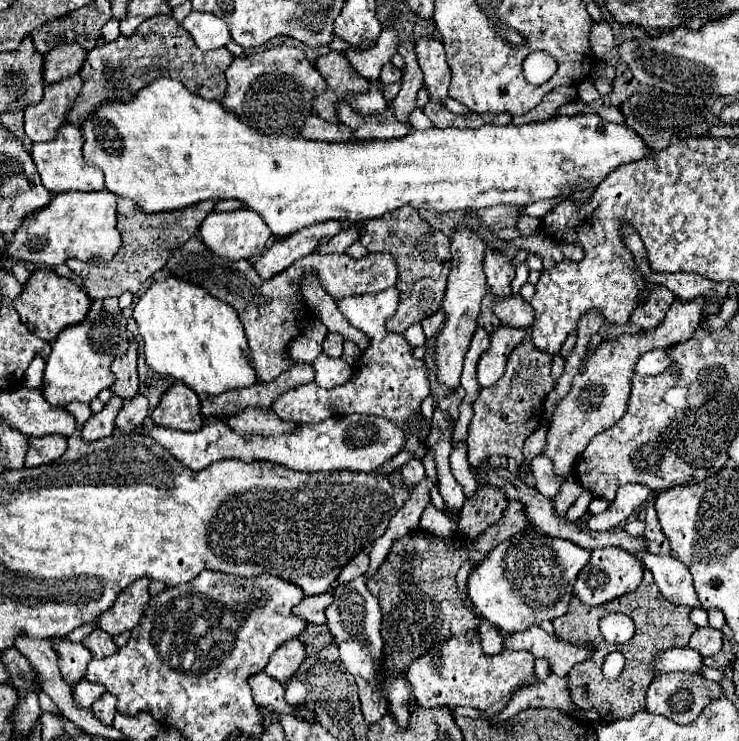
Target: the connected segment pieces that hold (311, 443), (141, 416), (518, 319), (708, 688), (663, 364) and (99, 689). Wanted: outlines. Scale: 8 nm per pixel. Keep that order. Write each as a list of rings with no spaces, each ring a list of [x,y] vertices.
[[[342,415],[330,417],[316,425],[302,425],[296,433],[262,437],[262,435],[236,435],[222,421],[204,425],[192,433],[180,433],[164,427],[144,427],[144,433],[158,441],[164,449],[192,471],[206,469],[214,461],[240,459],[240,461],[270,461],[284,465],[294,471],[314,473],[314,471],[364,471],[370,473],[394,455],[398,455],[406,445],[406,435],[400,427],[392,425],[384,417],[374,415]]]
[[[136,395],[126,401],[126,405],[118,413],[114,425],[122,433],[132,433],[136,427],[140,427],[144,423],[146,415],[148,415],[148,399],[144,395]]]
[[[514,293],[508,295],[506,299],[496,299],[494,301],[494,313],[502,323],[506,323],[510,327],[530,329],[530,325],[534,321],[532,305]]]
[[[674,671],[668,675],[660,675],[650,683],[650,687],[646,691],[646,711],[664,715],[680,725],[684,725],[684,723],[688,725],[700,717],[702,709],[708,705],[710,699],[716,699],[720,695],[722,695],[722,687],[716,681],[708,681],[702,675]]]
[[[652,349],[652,351],[648,351],[644,357],[640,357],[636,361],[634,373],[636,375],[658,375],[658,373],[668,371],[670,367],[674,367],[674,365],[668,359],[666,351],[664,349]]]
[[[86,679],[76,683],[76,687],[72,687],[72,695],[74,695],[78,707],[92,707],[92,703],[96,699],[100,699],[100,695],[104,695],[104,693],[106,693],[106,689],[100,683],[90,683]]]

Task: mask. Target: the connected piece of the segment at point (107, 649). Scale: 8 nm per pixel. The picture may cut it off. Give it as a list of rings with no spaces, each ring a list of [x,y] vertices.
[[[94,629],[82,643],[90,649],[90,653],[96,659],[104,659],[104,657],[112,655],[118,649],[116,643],[112,641],[112,637],[106,631],[102,631],[102,629]]]

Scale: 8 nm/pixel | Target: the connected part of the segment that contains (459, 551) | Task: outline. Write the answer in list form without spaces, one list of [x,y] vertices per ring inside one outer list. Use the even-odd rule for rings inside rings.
[[[510,501],[500,523],[488,527],[476,543],[466,541],[456,533],[454,547],[440,541],[430,531],[410,531],[408,535],[394,541],[386,561],[380,565],[378,573],[368,579],[368,589],[376,595],[382,609],[382,639],[384,639],[384,663],[388,667],[396,667],[404,671],[414,659],[424,655],[434,643],[450,639],[452,635],[462,635],[468,629],[480,625],[480,619],[474,617],[470,609],[466,609],[460,601],[456,589],[456,571],[466,559],[472,559],[476,565],[492,547],[510,539],[512,533],[530,527],[522,505],[518,501]]]

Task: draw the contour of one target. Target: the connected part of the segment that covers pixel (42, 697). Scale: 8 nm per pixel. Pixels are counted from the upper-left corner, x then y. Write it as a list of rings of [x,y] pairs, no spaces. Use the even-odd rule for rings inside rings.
[[[38,689],[37,695],[39,699],[39,705],[42,713],[50,712],[57,715],[62,715],[61,711],[56,707],[52,699],[44,693],[42,689]]]

